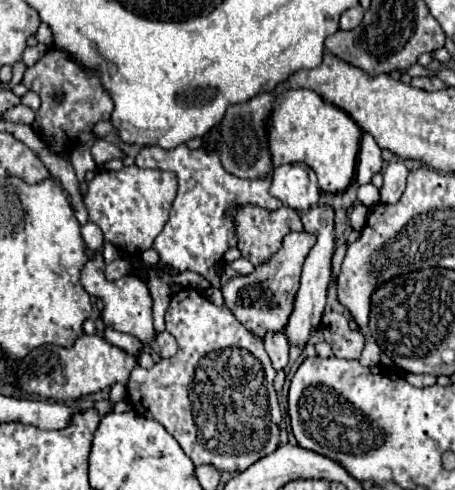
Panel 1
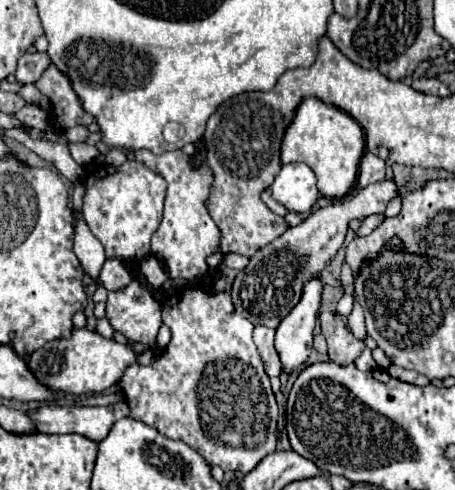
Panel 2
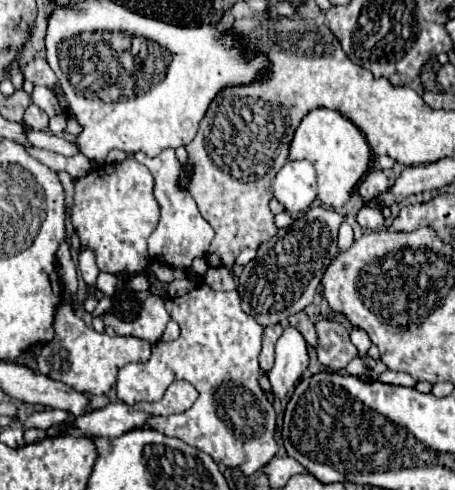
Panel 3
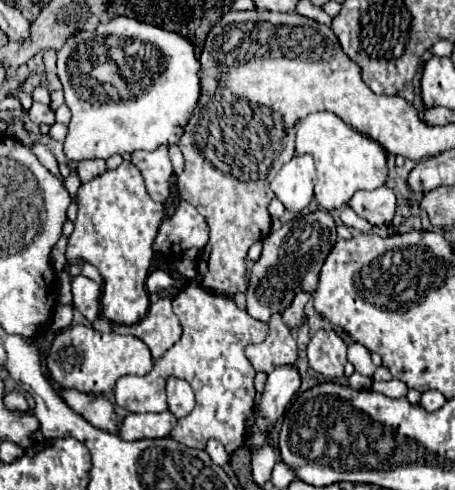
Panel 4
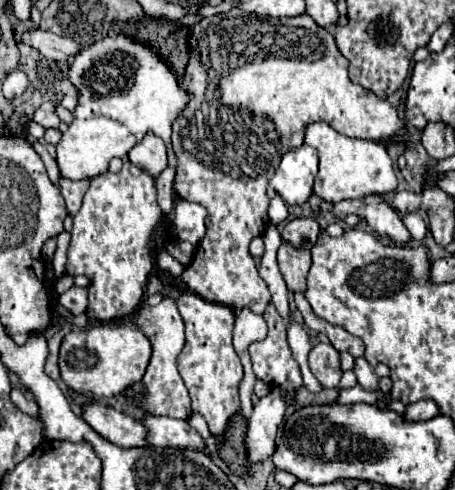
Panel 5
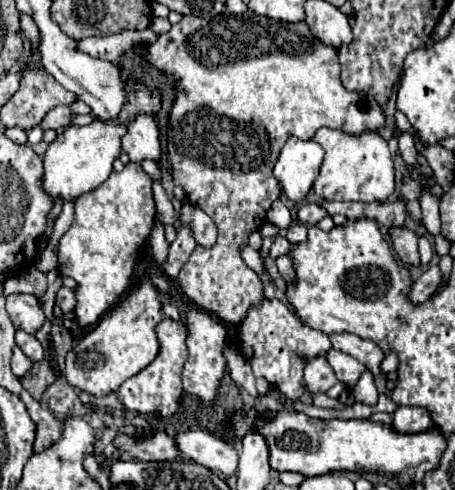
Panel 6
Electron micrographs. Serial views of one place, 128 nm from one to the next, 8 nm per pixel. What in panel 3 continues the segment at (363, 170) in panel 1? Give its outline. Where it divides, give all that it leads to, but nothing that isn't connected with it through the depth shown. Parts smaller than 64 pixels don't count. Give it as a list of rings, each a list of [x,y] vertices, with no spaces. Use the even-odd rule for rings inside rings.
[[[372,166],[372,168],[364,174],[364,180],[358,184],[358,192],[360,192],[360,196],[362,196],[362,200],[364,200],[366,206],[374,206],[374,208],[380,208],[380,210],[382,210],[382,206],[374,204],[374,198],[376,198],[378,194],[386,192],[388,186],[390,186],[390,184],[388,184],[386,174],[384,174],[380,168]]]

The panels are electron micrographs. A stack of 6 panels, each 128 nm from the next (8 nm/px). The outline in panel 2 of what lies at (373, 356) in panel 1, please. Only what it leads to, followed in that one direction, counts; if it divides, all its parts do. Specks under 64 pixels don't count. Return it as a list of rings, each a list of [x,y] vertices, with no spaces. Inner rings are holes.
[[[364,348],[362,350],[362,354],[356,358],[356,366],[360,370],[374,370],[376,368],[376,362],[374,362],[374,358],[370,354],[370,348]]]

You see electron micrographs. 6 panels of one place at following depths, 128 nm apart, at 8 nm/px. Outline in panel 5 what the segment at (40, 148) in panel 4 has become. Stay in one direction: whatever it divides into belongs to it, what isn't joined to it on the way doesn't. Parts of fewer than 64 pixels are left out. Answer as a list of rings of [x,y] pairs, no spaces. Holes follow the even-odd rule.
[[[60,176],[58,182],[60,182],[60,192],[66,200],[66,208],[68,208],[70,216],[74,216],[82,206],[82,198],[84,198],[84,192],[88,190],[90,180],[64,180]]]

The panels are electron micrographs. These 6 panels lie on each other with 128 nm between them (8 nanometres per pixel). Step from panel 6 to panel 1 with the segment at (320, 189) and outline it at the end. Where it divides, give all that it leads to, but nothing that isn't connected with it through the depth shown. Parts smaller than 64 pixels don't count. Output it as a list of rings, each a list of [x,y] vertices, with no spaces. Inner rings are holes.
[[[280,90],[276,92],[272,112],[266,120],[266,132],[274,166],[304,162],[316,172],[318,184],[324,192],[344,192],[348,188],[356,168],[362,130],[344,110],[328,104],[314,90]]]

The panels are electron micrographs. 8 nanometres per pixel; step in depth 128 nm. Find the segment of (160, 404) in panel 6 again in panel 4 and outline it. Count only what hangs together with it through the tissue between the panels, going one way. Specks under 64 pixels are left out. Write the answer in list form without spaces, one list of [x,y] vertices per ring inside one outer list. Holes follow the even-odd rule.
[[[160,298],[158,302],[150,304],[146,316],[132,324],[132,326],[114,326],[118,334],[130,334],[140,338],[152,352],[152,358],[160,358],[168,348],[174,346],[174,342],[182,336],[182,326],[172,312],[170,298]],[[168,378],[166,381],[168,410],[176,418],[184,418],[194,408],[194,392],[186,380]]]

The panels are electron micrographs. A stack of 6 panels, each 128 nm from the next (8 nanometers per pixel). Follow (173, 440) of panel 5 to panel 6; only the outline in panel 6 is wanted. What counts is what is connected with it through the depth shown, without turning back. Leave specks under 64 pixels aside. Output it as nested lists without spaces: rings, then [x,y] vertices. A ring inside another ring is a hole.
[[[184,430],[174,434],[176,448],[184,458],[190,458],[212,472],[218,474],[234,474],[238,466],[238,452],[232,444],[222,438],[216,438],[204,430]]]

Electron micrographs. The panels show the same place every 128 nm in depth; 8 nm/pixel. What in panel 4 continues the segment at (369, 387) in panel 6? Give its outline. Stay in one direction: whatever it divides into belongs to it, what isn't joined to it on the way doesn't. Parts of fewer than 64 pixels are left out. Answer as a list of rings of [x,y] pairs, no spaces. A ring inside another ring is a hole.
[[[352,342],[348,346],[348,362],[352,362],[356,372],[360,372],[364,376],[372,376],[376,370],[376,366],[372,364],[370,352],[358,342]]]

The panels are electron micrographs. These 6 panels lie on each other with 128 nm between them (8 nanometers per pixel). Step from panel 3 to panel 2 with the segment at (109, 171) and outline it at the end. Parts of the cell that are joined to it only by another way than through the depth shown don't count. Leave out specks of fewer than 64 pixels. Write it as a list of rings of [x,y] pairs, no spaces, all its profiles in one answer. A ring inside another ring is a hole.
[[[126,160],[120,168],[112,166],[100,166],[86,178],[86,196],[84,196],[84,220],[90,226],[90,232],[102,242],[106,256],[108,258],[118,258],[118,260],[142,260],[146,254],[150,254],[150,238],[158,230],[160,220],[162,220],[162,210],[164,210],[164,196],[166,196],[166,180],[146,168],[140,162]]]

